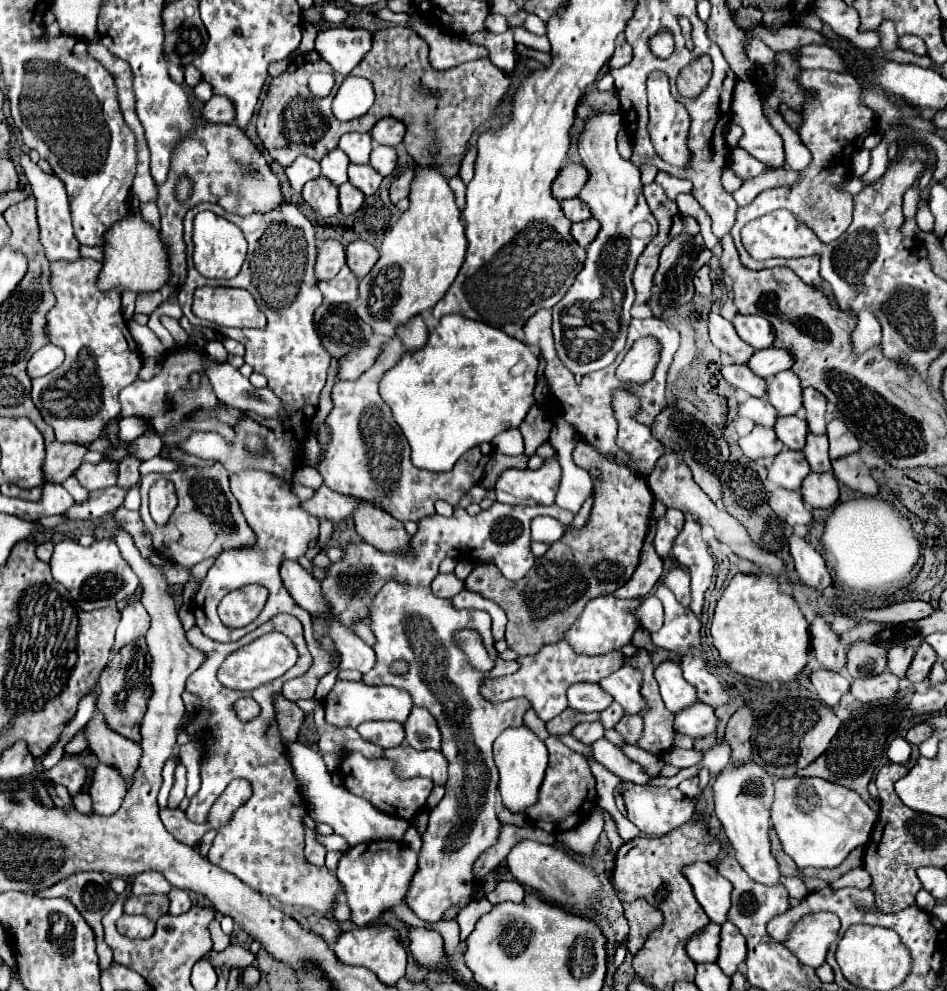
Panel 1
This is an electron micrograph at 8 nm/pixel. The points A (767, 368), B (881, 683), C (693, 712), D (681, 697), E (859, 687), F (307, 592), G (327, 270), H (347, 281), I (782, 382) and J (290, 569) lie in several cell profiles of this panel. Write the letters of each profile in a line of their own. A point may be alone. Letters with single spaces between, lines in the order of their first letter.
A
B E
C
D
F J
G
H
I

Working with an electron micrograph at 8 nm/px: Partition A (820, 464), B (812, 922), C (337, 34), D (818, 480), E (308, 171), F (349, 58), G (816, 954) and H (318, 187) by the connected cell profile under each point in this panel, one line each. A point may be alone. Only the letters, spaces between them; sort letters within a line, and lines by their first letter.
A
B G
C F
D
E
H

